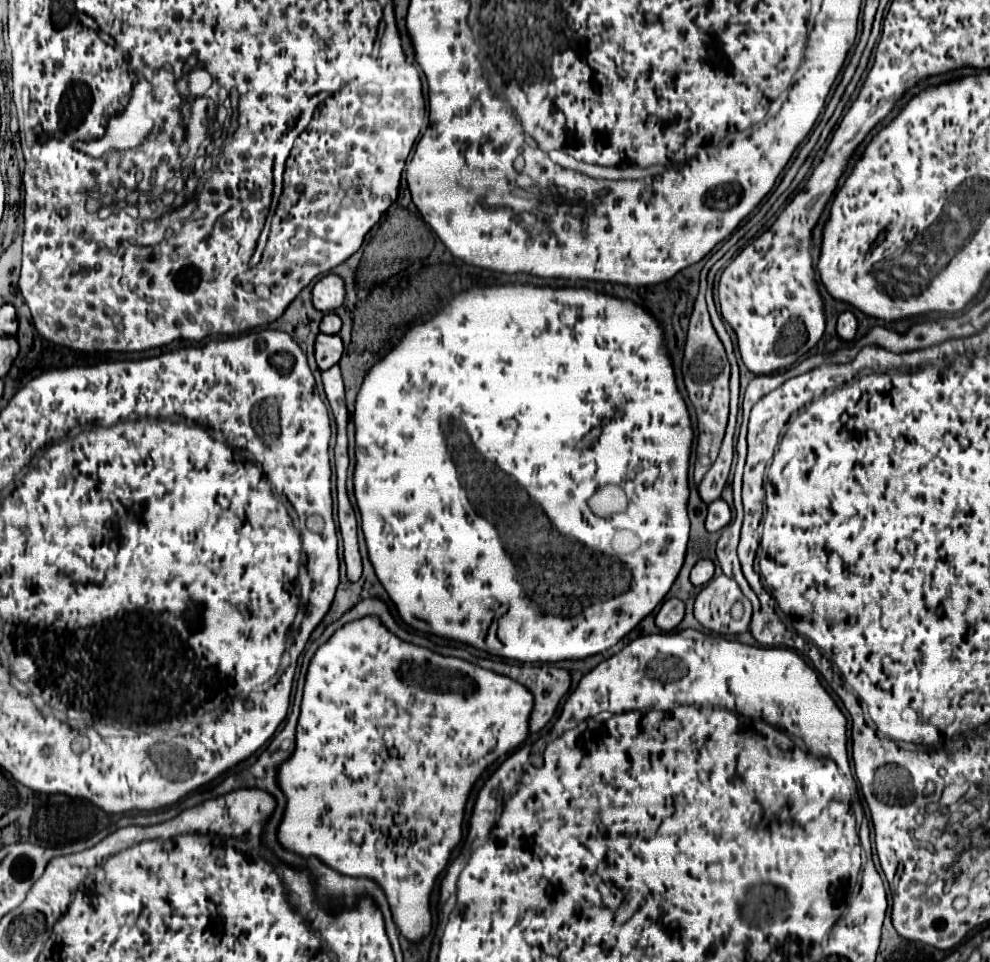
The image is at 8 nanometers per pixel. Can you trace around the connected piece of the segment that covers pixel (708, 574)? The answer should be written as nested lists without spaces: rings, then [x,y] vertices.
[[[699,559],[691,571],[693,585],[705,585],[715,573],[715,563],[711,559]]]

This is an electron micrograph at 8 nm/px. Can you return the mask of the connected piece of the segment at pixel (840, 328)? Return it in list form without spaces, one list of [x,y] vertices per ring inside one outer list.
[[[843,313],[839,315],[839,321],[837,321],[837,335],[843,339],[843,341],[853,341],[855,339],[855,331],[857,331],[857,319],[853,313]]]

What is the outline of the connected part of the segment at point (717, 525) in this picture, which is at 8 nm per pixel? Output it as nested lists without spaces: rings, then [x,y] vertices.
[[[717,499],[709,505],[709,515],[707,515],[707,531],[721,531],[725,525],[731,521],[731,509],[723,499]]]

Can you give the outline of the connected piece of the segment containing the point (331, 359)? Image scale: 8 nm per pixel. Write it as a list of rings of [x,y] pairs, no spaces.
[[[325,333],[317,335],[315,357],[317,357],[317,365],[319,365],[321,371],[339,363],[341,353],[343,353],[343,341],[341,341],[339,335],[325,335]]]

